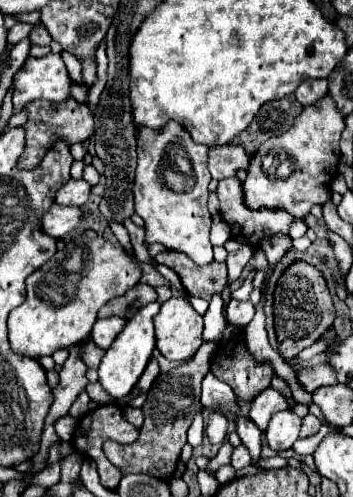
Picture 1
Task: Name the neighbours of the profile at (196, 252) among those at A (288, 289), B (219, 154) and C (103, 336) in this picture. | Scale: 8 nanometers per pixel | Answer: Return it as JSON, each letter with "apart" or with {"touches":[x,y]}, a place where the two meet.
{"A":"apart","B":{"touches":[207,164]},"C":"apart"}

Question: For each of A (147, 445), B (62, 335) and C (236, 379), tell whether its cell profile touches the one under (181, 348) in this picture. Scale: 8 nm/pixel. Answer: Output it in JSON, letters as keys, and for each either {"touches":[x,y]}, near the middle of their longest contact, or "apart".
{"A":{"touches":[197,350]},"B":"apart","C":"apart"}

